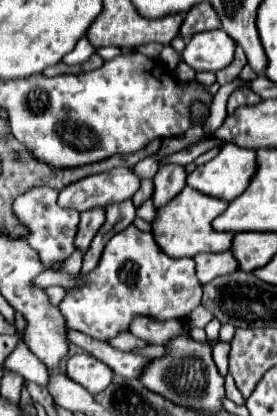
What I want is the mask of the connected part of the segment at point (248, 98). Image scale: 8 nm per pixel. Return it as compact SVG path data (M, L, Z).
M239 88L237 92L233 92L233 96L229 97L227 102L227 114L235 112L235 110L240 106L245 106L245 104L259 104L261 98L253 92L249 92L247 88Z

